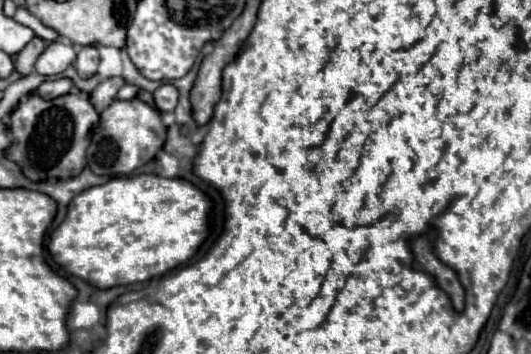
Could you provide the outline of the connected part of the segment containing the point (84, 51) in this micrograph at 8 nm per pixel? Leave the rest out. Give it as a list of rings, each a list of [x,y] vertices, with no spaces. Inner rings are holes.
[[[84,45],[84,47],[80,47],[80,53],[78,53],[76,61],[74,61],[74,67],[76,67],[78,75],[86,79],[86,77],[92,77],[92,75],[96,73],[98,61],[100,61],[100,57],[98,57],[98,47],[94,47],[94,45]]]

